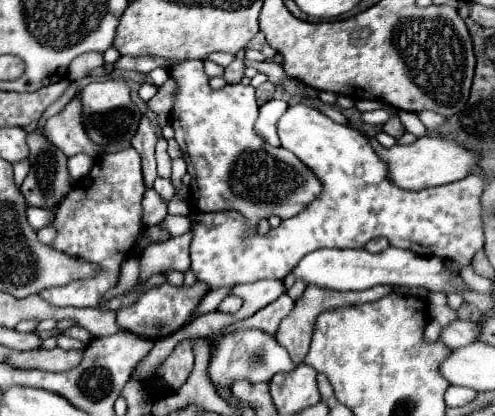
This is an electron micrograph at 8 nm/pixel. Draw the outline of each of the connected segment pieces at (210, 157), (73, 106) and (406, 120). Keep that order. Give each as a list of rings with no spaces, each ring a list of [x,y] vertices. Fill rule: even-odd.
[[[183,60],[179,66],[175,66],[173,70],[169,70],[169,78],[173,78],[173,80],[177,82],[177,96],[175,96],[175,104],[173,104],[173,110],[171,110],[171,124],[175,124],[175,140],[179,142],[181,150],[183,150],[183,158],[185,158],[185,162],[187,162],[187,172],[193,176],[191,186],[189,186],[189,188],[191,188],[191,204],[193,204],[193,208],[199,210],[199,212],[235,210],[235,212],[239,212],[239,214],[245,218],[247,228],[257,228],[259,220],[269,218],[269,216],[279,216],[281,220],[285,220],[285,218],[289,218],[289,216],[299,214],[299,210],[305,208],[305,206],[311,202],[311,198],[319,196],[319,192],[323,190],[323,184],[319,184],[319,178],[317,178],[293,152],[289,152],[289,150],[285,150],[285,148],[273,148],[273,146],[265,144],[265,142],[255,134],[253,124],[255,124],[255,120],[257,120],[257,110],[259,110],[259,106],[257,106],[257,100],[255,100],[255,88],[253,88],[253,86],[227,84],[227,86],[221,88],[221,90],[213,90],[213,88],[209,86],[209,80],[207,80],[207,76],[205,76],[201,64],[203,64],[201,60]]]
[[[75,96],[59,114],[51,116],[47,122],[45,122],[45,128],[41,130],[43,136],[59,146],[59,150],[69,158],[69,156],[75,156],[79,152],[83,154],[89,154],[89,156],[97,156],[101,154],[101,146],[93,144],[85,130],[83,130],[83,124],[81,124],[81,102],[79,102],[79,96]]]
[[[401,110],[398,112],[398,115],[405,128],[419,129],[419,136],[423,136],[423,134],[425,134],[425,126],[419,120],[417,114]]]

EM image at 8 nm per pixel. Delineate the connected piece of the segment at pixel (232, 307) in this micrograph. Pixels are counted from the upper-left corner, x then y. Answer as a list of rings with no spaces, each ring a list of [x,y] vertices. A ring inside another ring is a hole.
[[[227,296],[221,304],[219,304],[219,312],[227,312],[227,314],[235,314],[239,308],[241,308],[241,304],[243,304],[243,300],[241,298],[237,298],[237,296]]]

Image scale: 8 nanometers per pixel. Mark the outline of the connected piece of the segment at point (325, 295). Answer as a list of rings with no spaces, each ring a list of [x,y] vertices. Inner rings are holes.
[[[307,286],[303,296],[295,302],[293,310],[289,312],[289,316],[285,316],[277,328],[275,340],[287,348],[291,360],[295,360],[295,364],[303,362],[303,358],[309,352],[309,344],[311,344],[311,336],[313,336],[313,326],[315,320],[321,312],[325,310],[335,310],[335,308],[343,308],[343,306],[359,306],[363,302],[375,302],[379,298],[383,298],[385,294],[389,294],[391,288],[389,286],[375,286],[371,290],[363,290],[363,292],[335,292],[335,290],[325,290],[325,288],[317,288],[317,286]]]

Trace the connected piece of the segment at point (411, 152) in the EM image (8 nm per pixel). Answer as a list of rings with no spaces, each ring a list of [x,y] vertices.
[[[367,136],[371,146],[375,148],[377,156],[387,164],[387,176],[391,182],[395,182],[403,190],[423,190],[431,186],[441,186],[441,184],[451,184],[461,178],[465,178],[477,164],[479,156],[465,150],[461,144],[453,140],[445,140],[441,136],[423,136],[415,144],[409,146],[393,146],[393,148],[383,148],[377,138]]]

